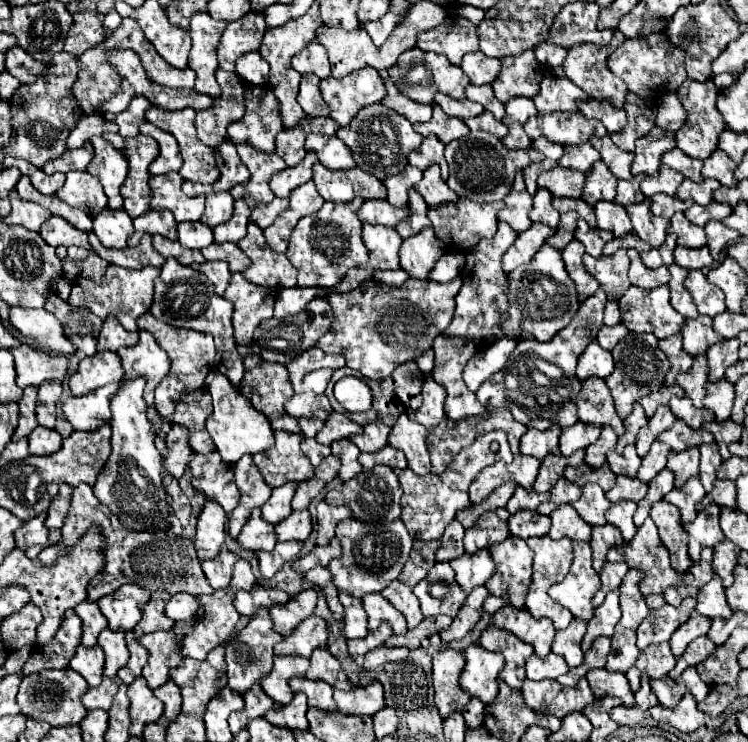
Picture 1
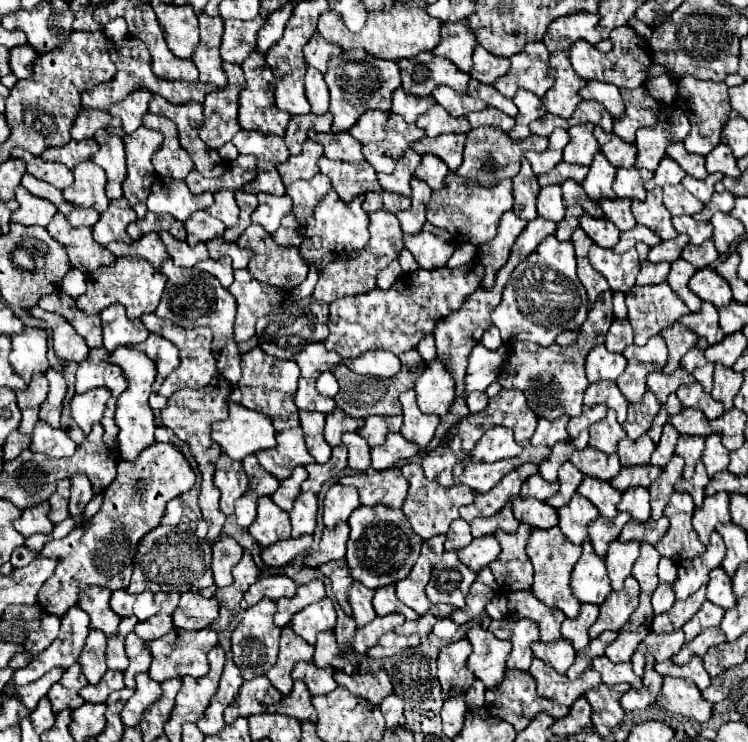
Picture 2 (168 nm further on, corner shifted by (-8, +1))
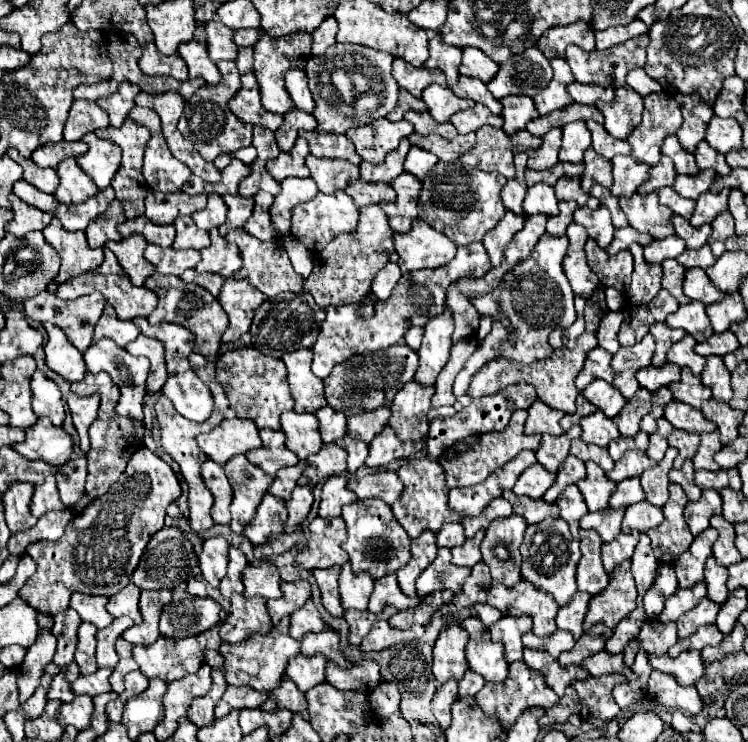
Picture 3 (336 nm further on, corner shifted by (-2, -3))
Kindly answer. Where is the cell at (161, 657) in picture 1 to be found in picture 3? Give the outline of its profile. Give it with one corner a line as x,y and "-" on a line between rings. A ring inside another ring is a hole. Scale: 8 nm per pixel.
161,636
155,644
133,646
133,658
147,678
161,678
165,682
195,674
205,662
197,636
183,640

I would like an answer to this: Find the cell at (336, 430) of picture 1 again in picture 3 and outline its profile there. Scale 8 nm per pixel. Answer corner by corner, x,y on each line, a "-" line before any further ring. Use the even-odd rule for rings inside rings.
325,406
315,416
319,418
319,432
325,444
335,442
347,434
347,418
343,412

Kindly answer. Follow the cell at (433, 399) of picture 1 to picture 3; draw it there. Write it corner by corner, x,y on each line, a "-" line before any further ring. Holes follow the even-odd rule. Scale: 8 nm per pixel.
443,312
443,316
435,316
435,320
427,322
423,344
419,348
419,368
415,374
415,382
429,388
435,386
439,372
445,368
451,350
451,312

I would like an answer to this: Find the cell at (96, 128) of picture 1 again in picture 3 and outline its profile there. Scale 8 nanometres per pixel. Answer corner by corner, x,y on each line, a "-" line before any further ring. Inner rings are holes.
75,100
69,118
65,122
63,136
65,140
81,140
87,132
93,132
97,128
107,128
109,126
109,116
105,110
101,110
95,102
89,100

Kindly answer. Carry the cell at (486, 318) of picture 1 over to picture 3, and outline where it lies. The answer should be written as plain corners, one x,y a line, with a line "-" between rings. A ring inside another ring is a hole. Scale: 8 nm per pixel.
507,212
503,216
503,220
491,232
487,232
487,236
483,238
483,246
485,246
485,250
487,250
489,258
491,258
491,266
501,264
505,246
523,228
523,222
525,222
523,216
515,216
513,212

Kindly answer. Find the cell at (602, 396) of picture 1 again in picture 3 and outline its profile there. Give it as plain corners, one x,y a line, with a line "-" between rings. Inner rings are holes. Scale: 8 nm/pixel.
595,380
581,394
591,404
595,404
599,410
603,410
605,416
609,416
609,418
617,416
621,412
621,408
627,404
627,400
623,400
623,396
617,392
617,388
605,380

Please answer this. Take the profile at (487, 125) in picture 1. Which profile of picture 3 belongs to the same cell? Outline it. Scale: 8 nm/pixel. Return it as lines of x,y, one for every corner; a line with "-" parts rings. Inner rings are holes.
475,104
473,108
467,108
467,110
457,112
451,118
451,124
459,130
459,134
469,134
469,132
475,132
477,128
481,128
485,124
491,124
491,126
501,128
503,126
503,118
497,116
497,114
493,114
485,106

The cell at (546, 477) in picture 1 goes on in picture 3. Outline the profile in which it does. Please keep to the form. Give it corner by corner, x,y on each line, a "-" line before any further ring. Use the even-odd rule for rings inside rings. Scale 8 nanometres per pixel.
575,426
571,432
565,432
561,436
543,436
541,440
541,448
535,452
537,462
547,468
547,472
557,472
559,464
567,458
569,454
569,446
575,438
579,438
579,428

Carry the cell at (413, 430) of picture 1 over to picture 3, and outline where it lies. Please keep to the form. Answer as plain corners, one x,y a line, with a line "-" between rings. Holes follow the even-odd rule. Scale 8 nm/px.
405,384
391,404
391,428
401,442
423,440
429,432
427,412
431,408
433,388
419,388
419,384

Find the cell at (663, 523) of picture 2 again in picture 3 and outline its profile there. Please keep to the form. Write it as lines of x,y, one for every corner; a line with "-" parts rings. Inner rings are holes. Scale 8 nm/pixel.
639,502
627,508
623,518
623,532
647,532
651,528
657,528
663,522
663,510
651,506
649,502

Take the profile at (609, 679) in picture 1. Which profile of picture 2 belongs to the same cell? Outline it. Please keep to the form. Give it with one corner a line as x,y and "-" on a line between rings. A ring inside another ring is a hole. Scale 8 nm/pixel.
599,656
597,660
593,660
593,668
601,674
601,678
603,678
603,682
607,686
613,686
613,684
629,684
631,688
641,688
641,678
633,674
631,662
613,664
607,656

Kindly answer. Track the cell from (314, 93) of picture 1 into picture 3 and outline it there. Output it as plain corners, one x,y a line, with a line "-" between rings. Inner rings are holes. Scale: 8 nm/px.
297,68
289,70
287,76
285,76
285,86
287,86
287,92
289,92
291,100
295,102
295,106
303,112
313,114
315,102
313,102
313,96
311,96
309,84
307,84
307,74
303,70
297,70

